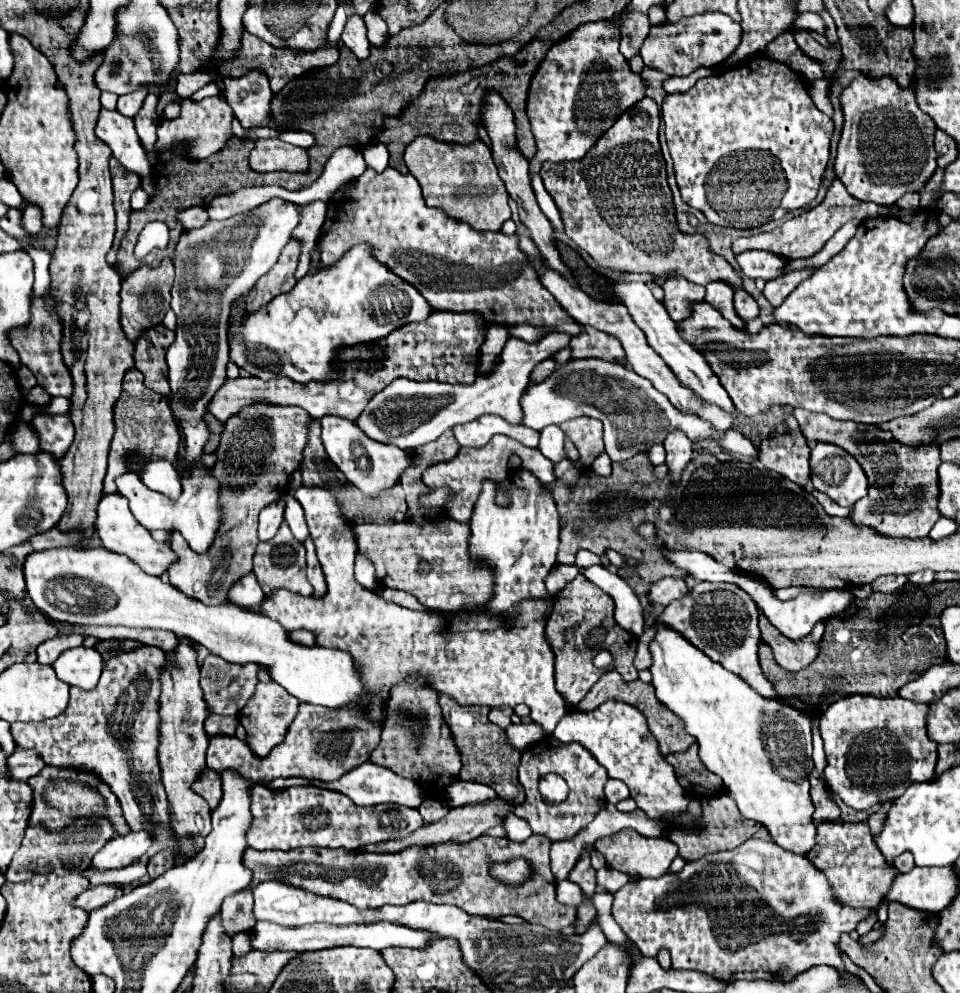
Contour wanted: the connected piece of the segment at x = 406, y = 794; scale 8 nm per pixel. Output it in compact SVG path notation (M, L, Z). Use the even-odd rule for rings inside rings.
M366 761L364 765L358 765L356 769L348 771L344 777L340 777L336 781L324 782L301 777L278 778L269 782L266 787L272 790L280 790L305 784L314 784L320 788L338 791L338 793L350 797L356 805L362 805L362 807L364 805L378 805L378 803L394 803L394 805L404 805L404 807L417 809L424 801L424 792L419 783L412 781L412 779L404 779L404 777L396 775L394 771L390 771L386 767L380 767L376 763L370 763L370 761Z

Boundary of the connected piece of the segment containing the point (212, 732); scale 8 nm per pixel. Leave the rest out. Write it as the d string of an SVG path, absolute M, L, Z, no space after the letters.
M210 715L204 723L206 735L216 737L216 735L226 735L232 737L238 725L238 717L224 717L224 715Z

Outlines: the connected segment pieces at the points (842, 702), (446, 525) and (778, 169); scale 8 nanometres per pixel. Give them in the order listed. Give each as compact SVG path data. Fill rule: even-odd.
M850 695L832 703L820 717L820 733L826 753L826 767L822 771L822 779L828 789L838 795L848 807L856 811L866 811L874 805L894 801L908 789L908 785L916 781L934 779L938 745L926 735L926 715L928 705L920 705L902 697L880 699L872 695Z
M444 517L440 523L428 523L428 525L416 525L416 523L392 523L392 525L379 524L354 524L353 531L356 535L358 550L362 554L368 555L372 563L376 565L376 579L384 587L392 589L402 589L416 599L432 609L432 611L444 611L444 613L456 613L464 609L466 605L476 607L476 605L486 605L488 599L492 597L492 571L488 567L476 567L470 557L468 557L468 537L470 537L470 525L468 523L458 523L456 519ZM426 561L430 565L428 575L418 575L420 563Z
M760 55L740 69L700 79L688 93L664 97L662 119L682 201L698 209L714 225L734 229L760 227L808 205L818 193L830 157L834 125L828 115L814 107L804 79L784 63Z

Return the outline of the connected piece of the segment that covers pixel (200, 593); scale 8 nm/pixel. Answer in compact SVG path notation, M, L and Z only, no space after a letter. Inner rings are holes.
M252 405L226 421L216 451L218 461L212 467L212 475L222 483L222 527L206 555L194 553L180 533L172 533L170 543L180 557L168 571L172 587L204 605L228 603L228 589L252 571L252 557L260 543L256 533L260 511L286 495L290 475L300 467L302 449L308 437L308 421L312 419L304 409L280 405Z

